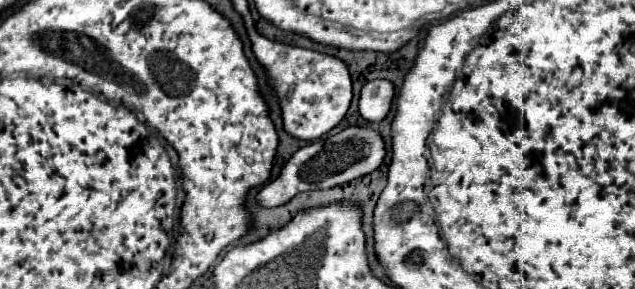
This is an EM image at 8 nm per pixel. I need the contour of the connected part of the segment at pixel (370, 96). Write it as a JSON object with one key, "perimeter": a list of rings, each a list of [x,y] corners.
{"perimeter":[[[384,79],[368,81],[362,87],[360,101],[358,101],[360,117],[364,117],[368,123],[382,121],[390,111],[392,97],[394,97],[394,85],[390,81]]]}

